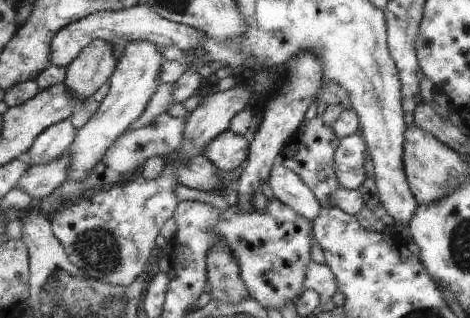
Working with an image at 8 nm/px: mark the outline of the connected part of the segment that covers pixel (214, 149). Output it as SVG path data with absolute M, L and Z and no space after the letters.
M227 130L211 141L203 150L203 154L220 170L233 171L239 165L245 166L250 151L251 142L245 136L235 133L233 130Z

